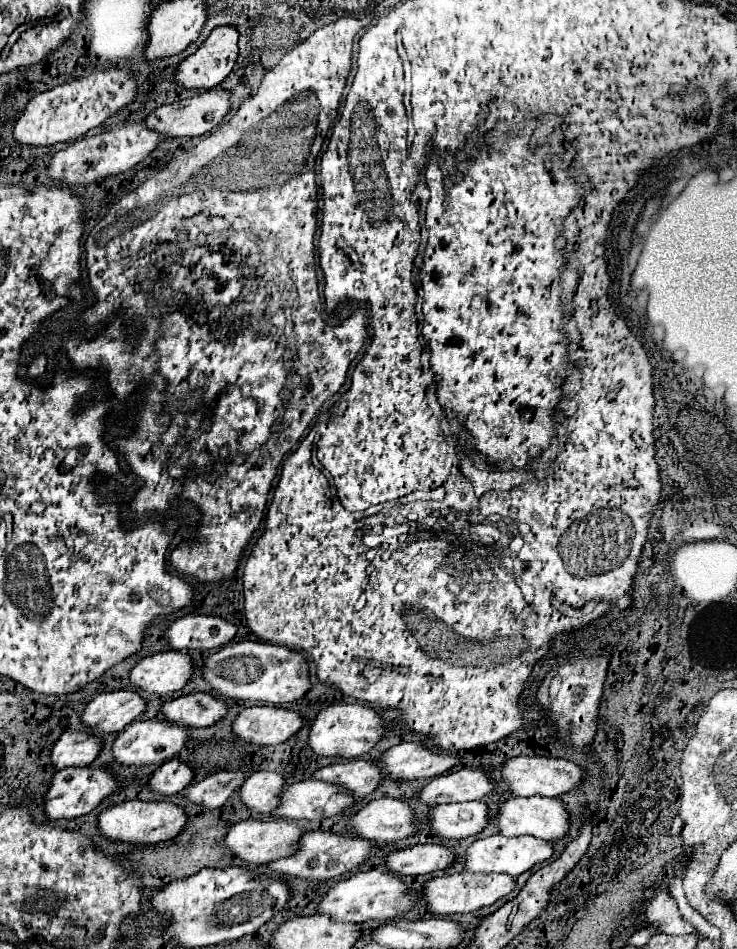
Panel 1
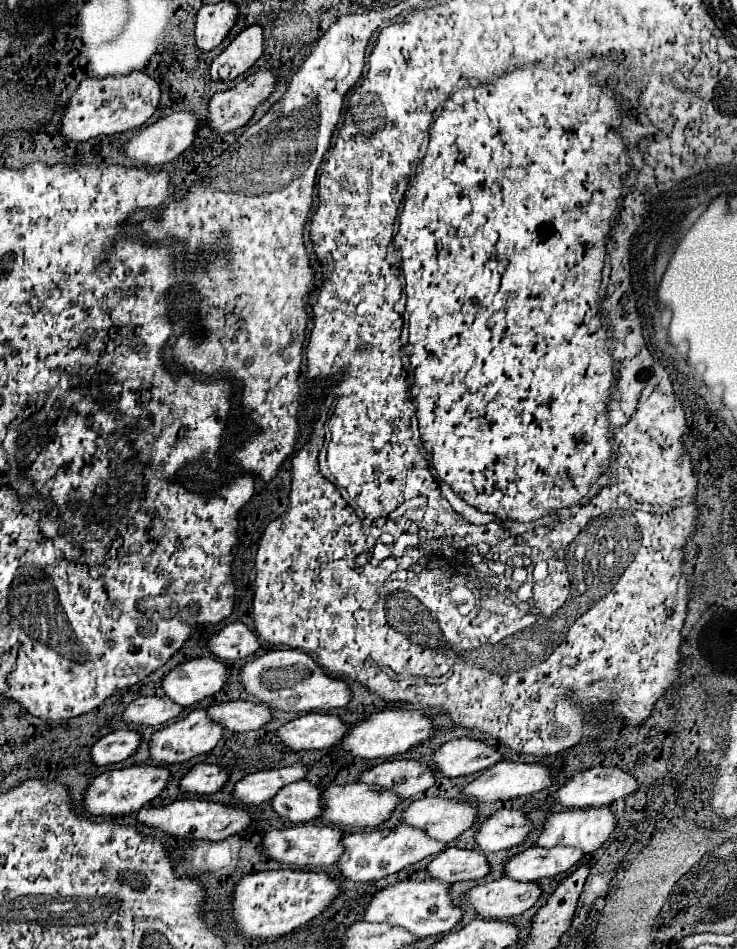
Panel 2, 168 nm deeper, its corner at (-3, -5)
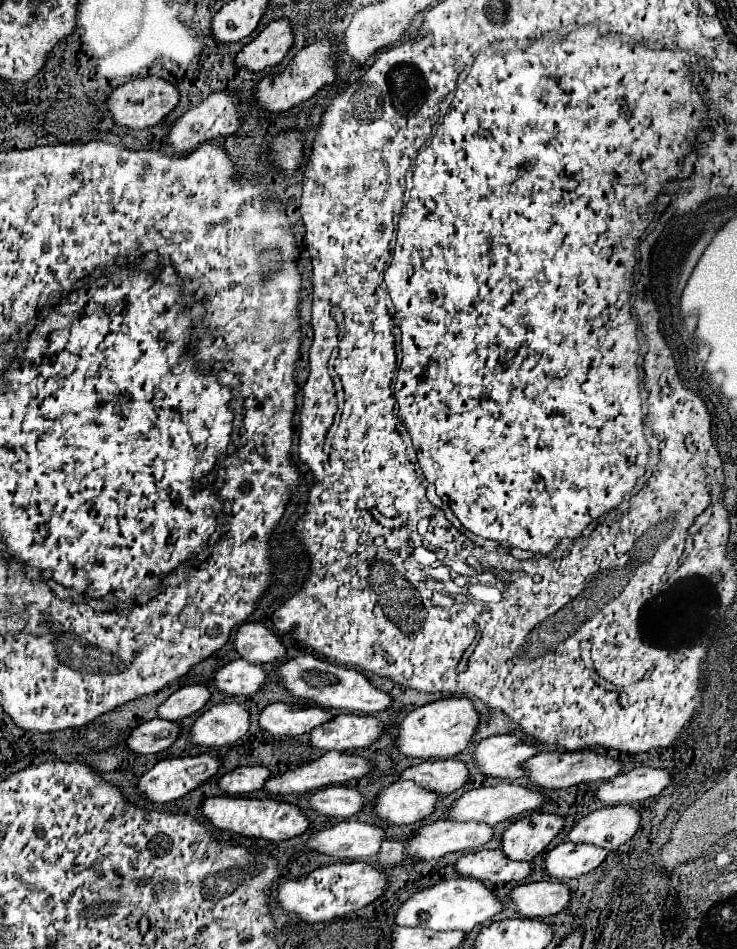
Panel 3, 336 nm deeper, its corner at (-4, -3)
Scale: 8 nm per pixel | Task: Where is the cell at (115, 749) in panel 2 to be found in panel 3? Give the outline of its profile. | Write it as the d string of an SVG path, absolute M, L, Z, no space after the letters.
M153 718L131 732L127 746L137 754L155 754L171 748L171 744L179 738L179 734L181 734L179 722Z

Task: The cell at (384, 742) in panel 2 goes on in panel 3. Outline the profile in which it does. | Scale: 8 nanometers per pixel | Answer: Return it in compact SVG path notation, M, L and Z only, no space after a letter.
M453 696L437 700L421 708L415 708L413 712L407 714L399 730L397 748L401 750L401 754L415 758L453 758L471 744L477 726L479 726L479 714L469 698Z

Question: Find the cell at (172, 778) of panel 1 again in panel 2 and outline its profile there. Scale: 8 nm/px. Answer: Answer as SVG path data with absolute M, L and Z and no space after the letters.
M196 764L180 778L178 788L188 794L214 794L226 780L228 774L222 768L214 764Z

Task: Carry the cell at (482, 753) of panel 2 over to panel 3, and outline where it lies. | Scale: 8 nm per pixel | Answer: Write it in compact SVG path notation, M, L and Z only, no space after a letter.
M491 736L483 742L471 744L477 764L487 776L499 778L521 778L527 776L523 764L539 752L539 748L531 742L523 742L517 736Z

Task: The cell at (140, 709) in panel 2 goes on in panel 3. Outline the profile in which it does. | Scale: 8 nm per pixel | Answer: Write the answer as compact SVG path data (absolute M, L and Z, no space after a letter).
M193 684L177 690L167 698L165 704L159 706L157 716L165 720L183 720L195 712L199 712L211 700L211 690L203 684Z

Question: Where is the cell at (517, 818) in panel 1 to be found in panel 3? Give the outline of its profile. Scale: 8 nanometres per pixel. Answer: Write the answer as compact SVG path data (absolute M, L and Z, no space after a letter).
M629 804L607 806L579 820L571 828L569 840L575 844L591 842L607 850L617 850L621 844L635 836L635 832L639 830L639 822L641 814Z

